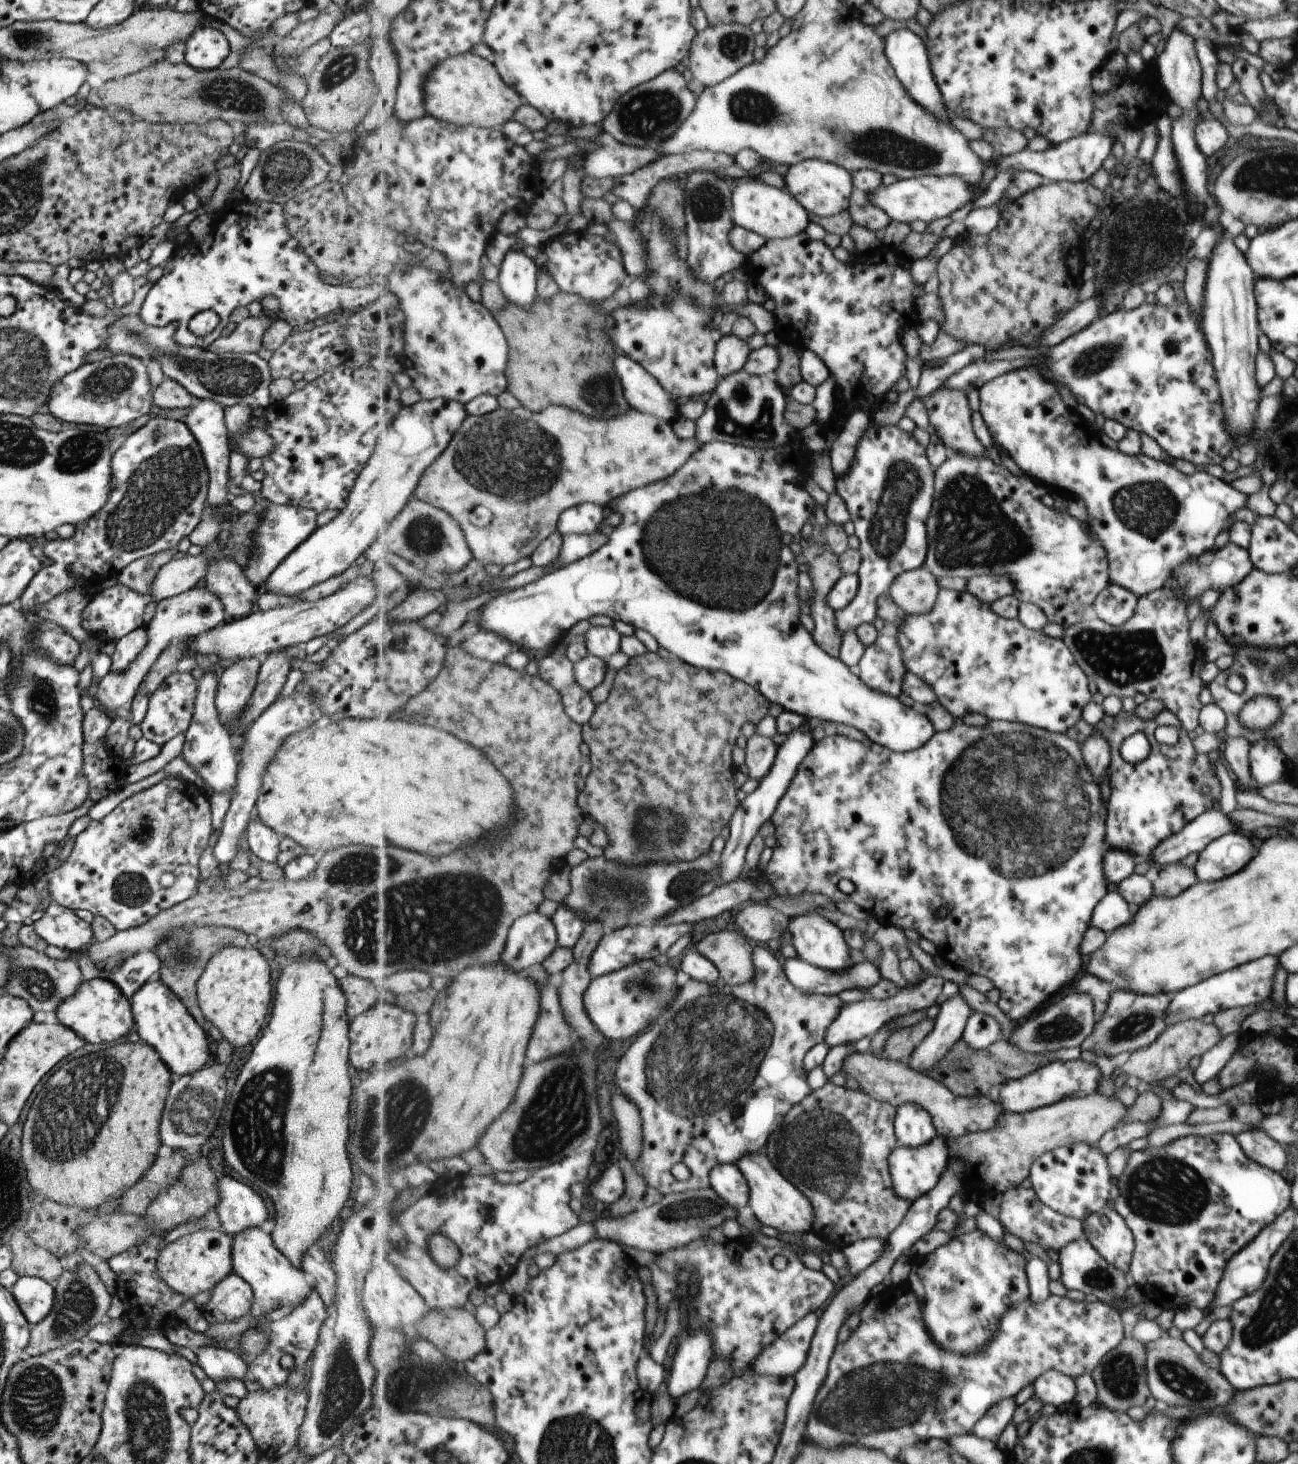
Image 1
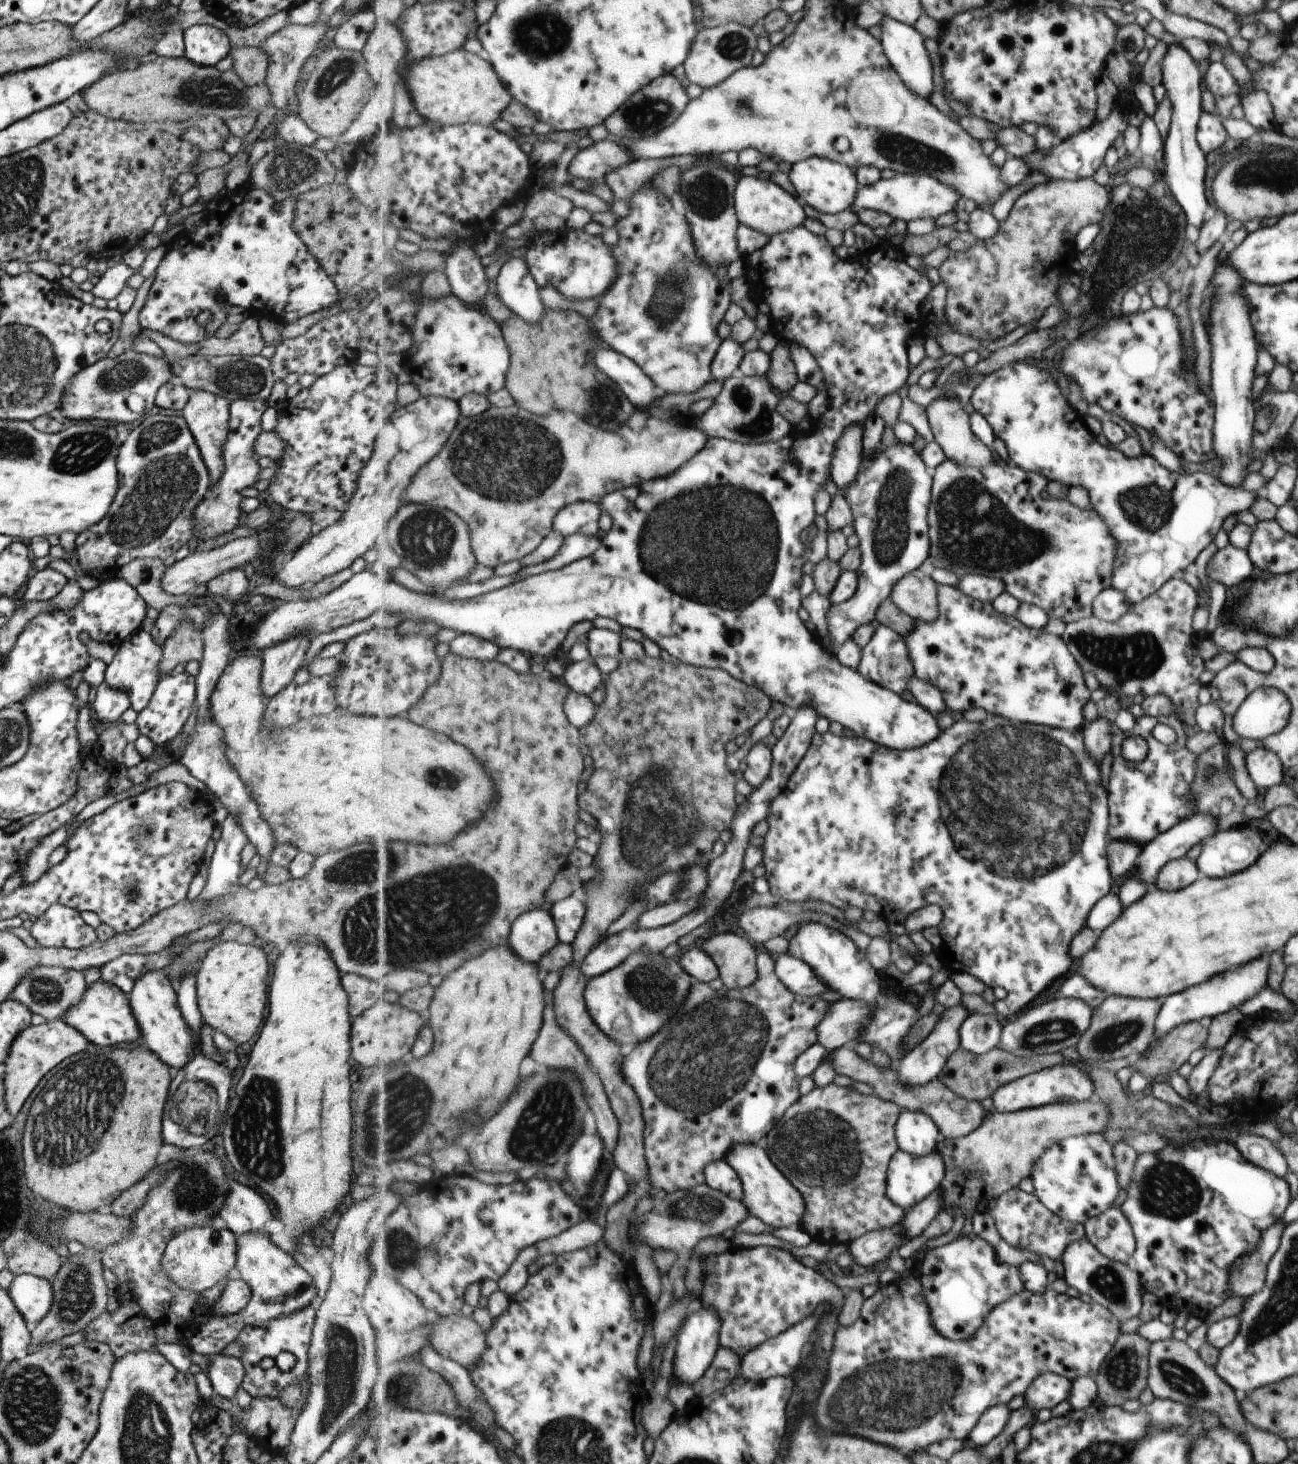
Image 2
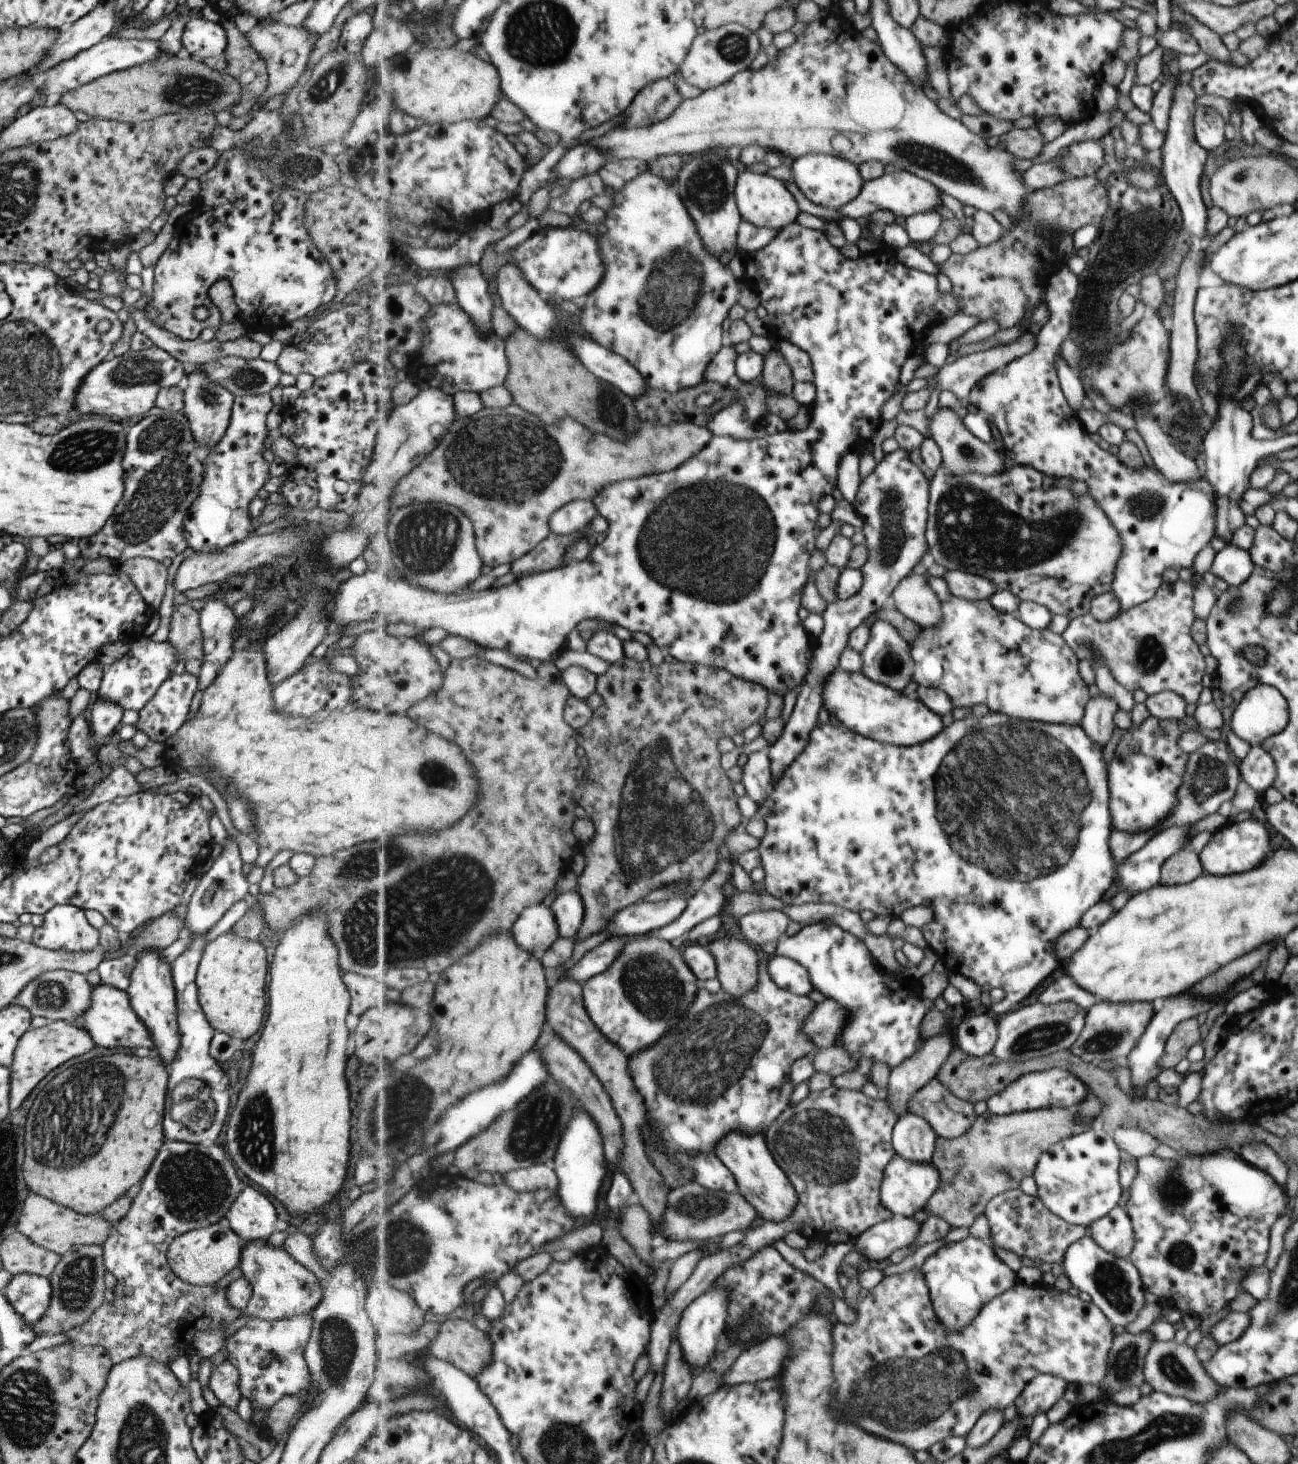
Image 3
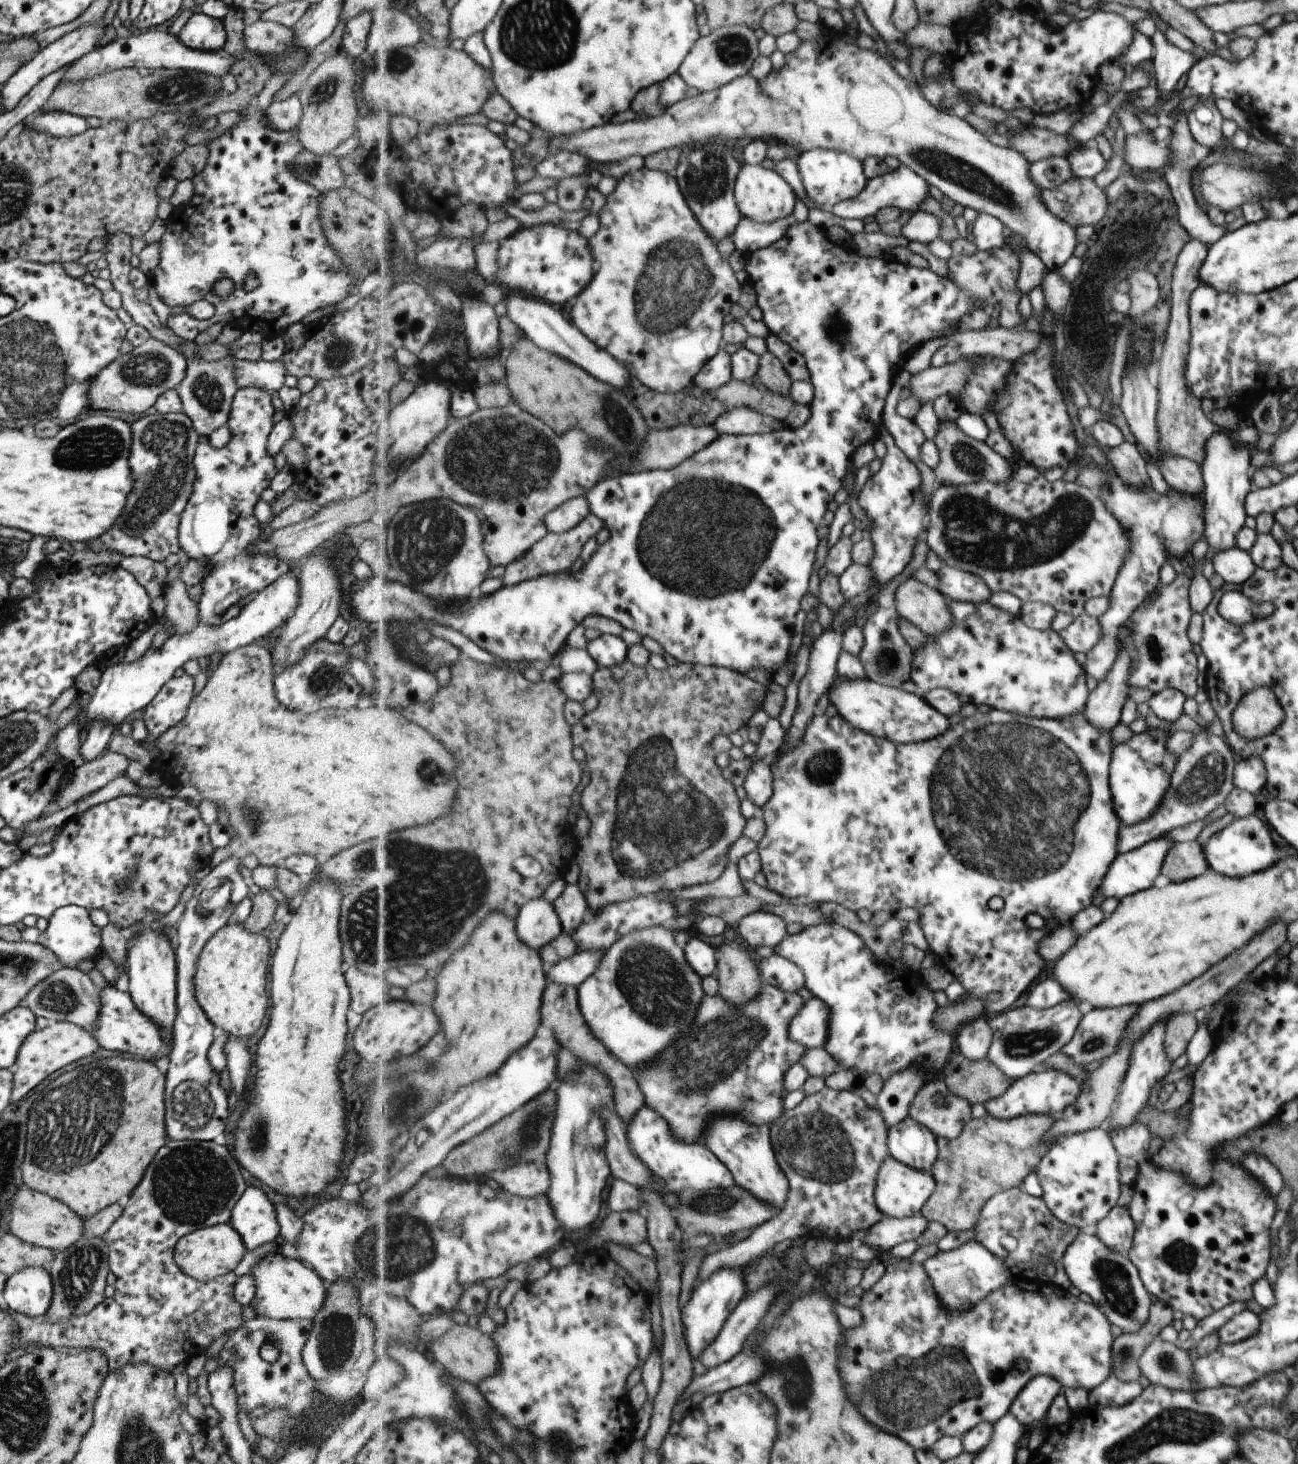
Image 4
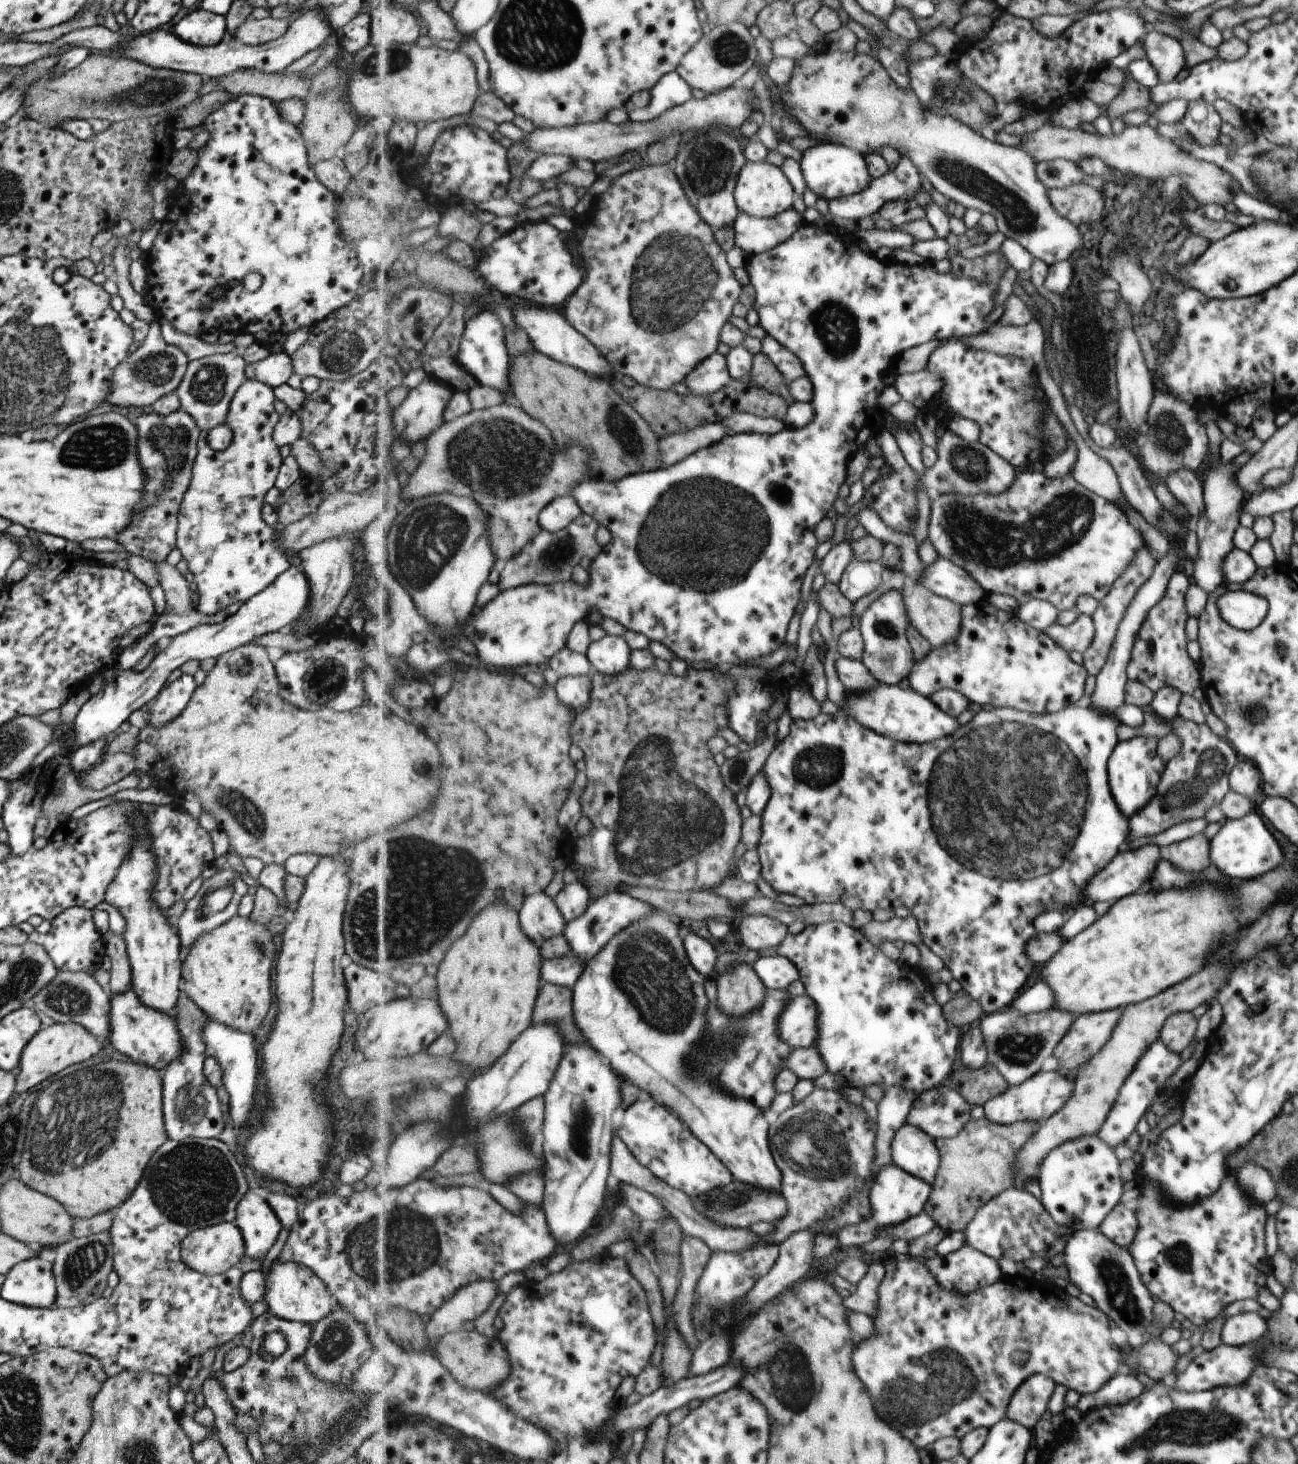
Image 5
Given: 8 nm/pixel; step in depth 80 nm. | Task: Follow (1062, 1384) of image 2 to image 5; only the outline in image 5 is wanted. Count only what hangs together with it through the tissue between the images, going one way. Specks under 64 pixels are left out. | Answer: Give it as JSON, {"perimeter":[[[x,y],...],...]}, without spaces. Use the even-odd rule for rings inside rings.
{"perimeter":[[[1041,1373],[1030,1376],[1018,1389],[1009,1403],[1007,1418],[1035,1428],[1041,1420],[1041,1414],[1048,1408],[1048,1400],[1056,1388],[1051,1376]]]}

